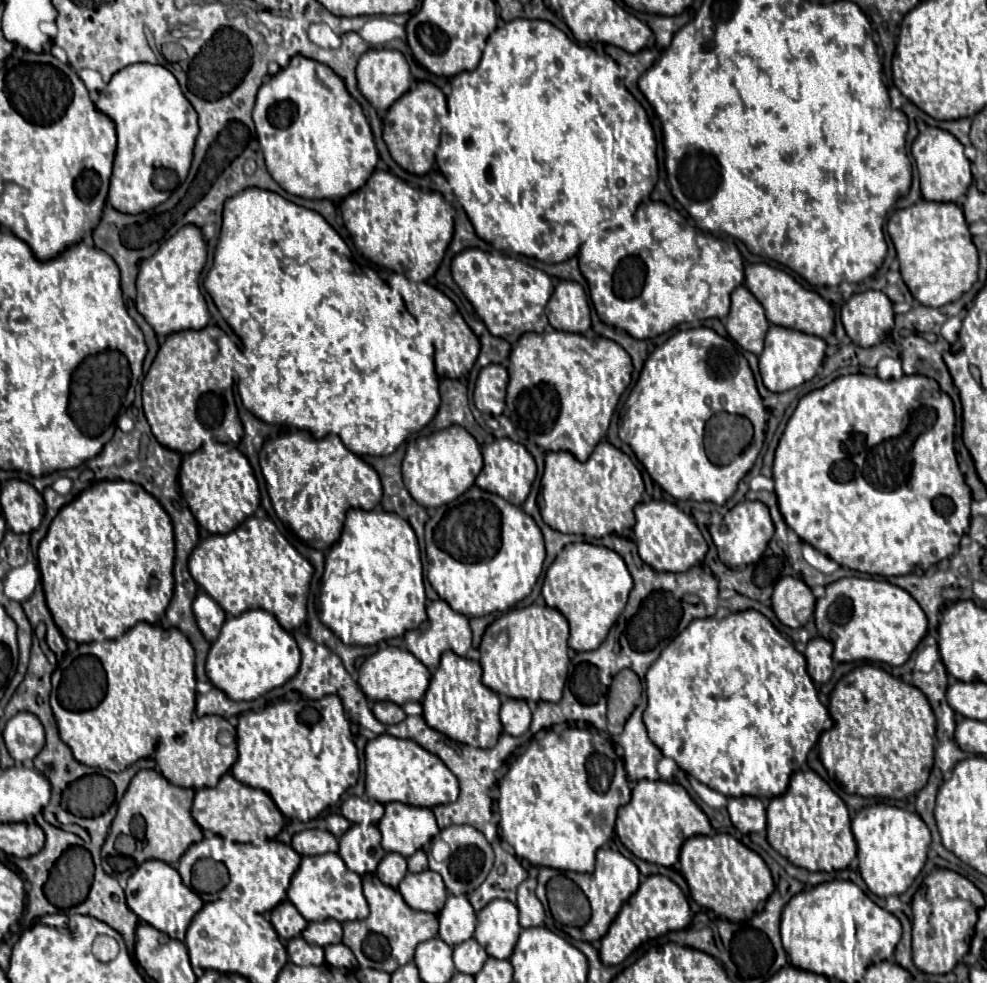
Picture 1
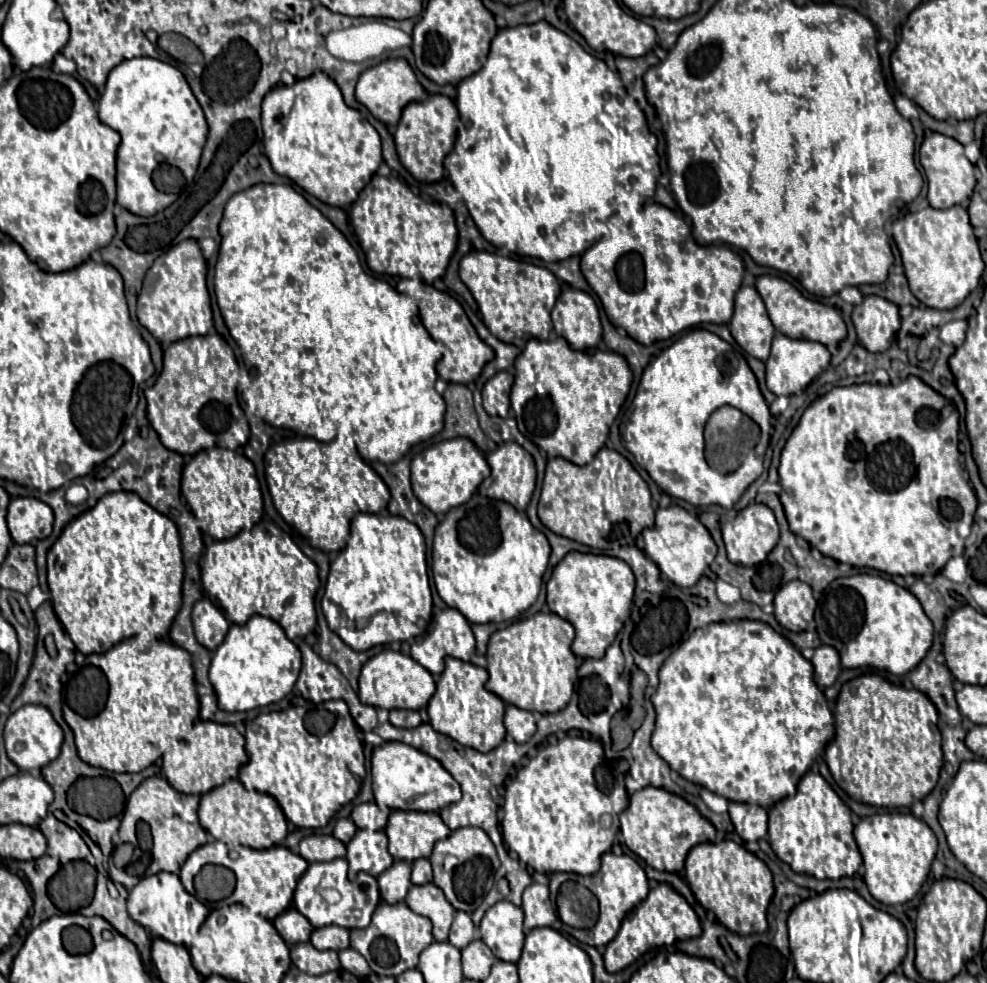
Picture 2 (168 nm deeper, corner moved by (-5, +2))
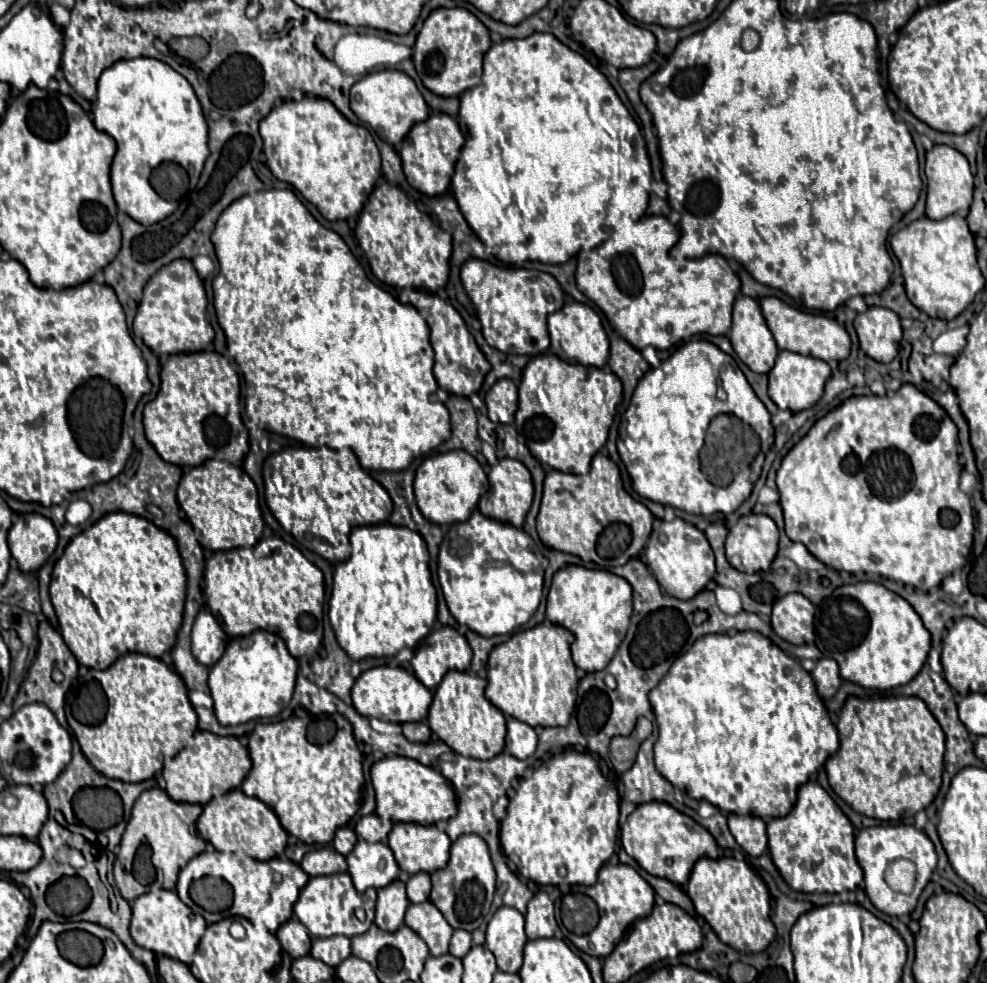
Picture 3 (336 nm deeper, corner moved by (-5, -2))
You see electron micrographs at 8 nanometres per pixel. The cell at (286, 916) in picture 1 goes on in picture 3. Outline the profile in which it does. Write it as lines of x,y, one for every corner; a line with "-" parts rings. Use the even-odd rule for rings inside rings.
296,918
284,922
284,926
278,928
276,936
280,938
280,944
284,946
284,950
292,958
300,958
300,956
304,956
304,954
310,952
312,938
308,934
308,928
300,920
296,920

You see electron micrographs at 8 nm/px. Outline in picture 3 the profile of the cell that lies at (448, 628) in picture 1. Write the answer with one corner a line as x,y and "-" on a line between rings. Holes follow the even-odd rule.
442,626
430,632
414,650
412,668
416,678
434,690
448,670
468,670
472,648
464,634
452,626

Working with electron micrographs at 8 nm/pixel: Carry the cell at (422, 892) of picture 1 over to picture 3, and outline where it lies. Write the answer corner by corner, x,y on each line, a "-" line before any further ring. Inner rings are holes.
430,900
422,904
410,904
404,922
422,936
432,956
448,952
448,942
454,930
452,926
448,926
446,918
440,914
440,910
436,910
436,906

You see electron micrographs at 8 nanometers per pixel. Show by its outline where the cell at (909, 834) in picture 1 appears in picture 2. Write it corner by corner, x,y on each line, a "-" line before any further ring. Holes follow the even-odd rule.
874,814
860,820
854,828
854,838
864,858
864,882
870,894
888,906
912,900
928,878
938,848
938,840
928,824
912,814

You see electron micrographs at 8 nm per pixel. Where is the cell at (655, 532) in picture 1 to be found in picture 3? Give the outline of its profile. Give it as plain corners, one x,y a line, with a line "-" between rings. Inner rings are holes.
674,518
672,522
664,522
650,534
650,540
644,548
646,562
660,582
660,586
674,598
688,600
706,588
708,580
714,574
714,554
702,530
688,524
682,518

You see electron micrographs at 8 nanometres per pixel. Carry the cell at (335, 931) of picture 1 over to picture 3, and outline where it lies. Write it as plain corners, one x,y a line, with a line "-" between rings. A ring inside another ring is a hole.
336,936
336,938
316,938
312,942
312,950
310,954
318,960
322,960
328,966
338,966
344,958
348,958
352,954
350,950
350,938
344,936

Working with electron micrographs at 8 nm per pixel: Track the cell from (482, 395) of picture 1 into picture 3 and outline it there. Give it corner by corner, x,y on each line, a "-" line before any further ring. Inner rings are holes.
502,378
498,380
490,392
486,394
486,408
488,418
492,422
510,424
514,420
514,412
518,408
518,388
512,380

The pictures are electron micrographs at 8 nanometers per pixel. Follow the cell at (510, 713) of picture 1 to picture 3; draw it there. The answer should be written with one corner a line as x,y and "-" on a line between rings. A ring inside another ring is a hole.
506,716
506,722
508,722
508,734
506,734
505,751
520,760
532,756
536,750
534,728
512,716

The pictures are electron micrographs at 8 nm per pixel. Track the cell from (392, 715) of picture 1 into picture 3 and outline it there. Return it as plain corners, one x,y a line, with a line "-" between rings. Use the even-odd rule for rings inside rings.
406,722
402,724
402,732
410,742
428,742
432,732
424,722

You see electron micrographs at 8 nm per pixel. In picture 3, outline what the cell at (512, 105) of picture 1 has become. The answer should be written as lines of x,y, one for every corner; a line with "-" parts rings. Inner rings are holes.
534,32
534,34
532,34
532,36
528,36
528,38
502,40
502,42
494,44
494,46
486,52
486,56
484,56
484,76
482,76
482,84
480,84
480,86
476,86
476,88
472,88
472,90
466,90
466,92
460,96
460,114
454,118
456,118
458,126
462,128
464,136
466,136
466,142
464,142
464,146
462,146
462,150
460,150
460,158
458,158
458,162
456,162
456,172
454,172
454,176
452,176
452,186
454,186
454,188
452,188
452,192
454,192
454,198
456,198
458,206
460,206
460,212
464,214
464,218
466,218
466,222
470,224
470,228
474,230
474,234
484,242
484,246
488,246
488,248
492,248
492,250
494,250
494,256
496,256
498,260
508,262
508,264
516,264
516,262
524,262
524,260
536,260
536,262
544,262
544,264
564,264
564,262
568,262
570,258
575,258
577,260
578,268
578,254
580,254
582,250
584,250
584,252
594,250
594,248
596,248
596,246
600,246
602,242
612,240
612,238
614,238
614,234
620,234
620,232
628,230
634,222
638,222
640,218
648,216
646,214
646,209
648,208
650,198
652,168
650,168
650,158
648,158
648,152
646,152
646,142
644,142
644,138
642,138
640,126
636,124
636,120
632,118
632,114
628,112
628,108
626,108
626,106
622,104
622,100
618,98
618,94
616,94
616,92
614,92
614,88
610,86
608,78
606,78
598,68
594,68
594,66
592,66
584,56
580,56
580,54
578,54
578,52
574,52
574,50
570,50
566,44
562,44
554,34

